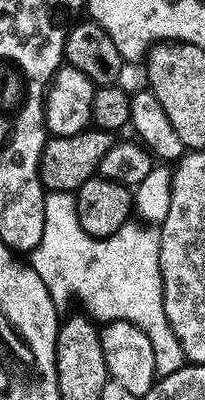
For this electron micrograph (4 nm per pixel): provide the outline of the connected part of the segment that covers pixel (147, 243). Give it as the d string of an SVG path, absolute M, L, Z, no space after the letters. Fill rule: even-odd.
M50 191L44 203L44 235L40 235L40 243L28 255L28 264L44 279L59 309L77 298L83 310L97 322L126 321L140 327L152 343L158 377L167 377L182 369L186 360L164 311L159 230L154 227L146 230L146 237L90 237L78 222L74 193Z

